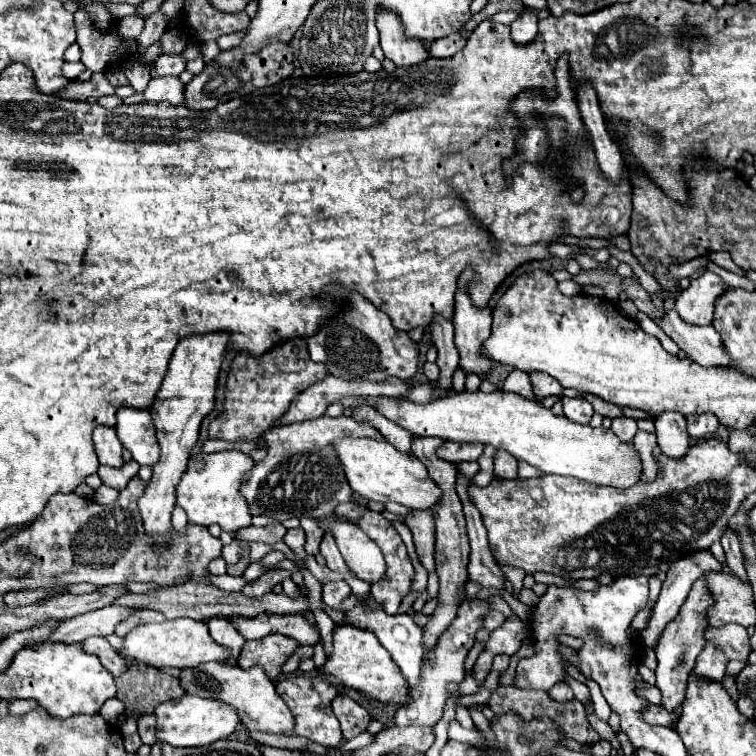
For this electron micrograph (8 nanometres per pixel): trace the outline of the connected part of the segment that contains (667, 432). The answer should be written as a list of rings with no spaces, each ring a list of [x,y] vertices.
[[[667,412],[655,418],[657,444],[669,458],[683,458],[689,450],[689,434],[685,428],[685,416],[677,412]]]

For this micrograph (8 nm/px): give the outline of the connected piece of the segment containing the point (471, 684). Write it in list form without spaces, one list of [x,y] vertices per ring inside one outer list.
[[[471,672],[471,674],[467,674],[465,680],[459,684],[459,694],[461,694],[461,696],[471,696],[471,694],[475,694],[477,690],[479,690],[479,684],[477,684],[473,672]]]

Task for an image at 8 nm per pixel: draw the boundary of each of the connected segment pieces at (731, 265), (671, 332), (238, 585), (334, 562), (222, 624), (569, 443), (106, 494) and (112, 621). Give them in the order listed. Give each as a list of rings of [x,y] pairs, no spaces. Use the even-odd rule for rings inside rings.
[[[717,252],[717,254],[709,254],[709,258],[711,258],[711,262],[715,262],[717,266],[721,266],[721,268],[725,268],[725,270],[731,270],[731,272],[735,272],[735,274],[739,274],[739,276],[743,276],[745,272],[729,258],[729,254],[725,254],[725,252]]]
[[[671,310],[665,312],[661,328],[693,362],[701,366],[733,366],[721,334],[713,326],[685,326],[675,310]]]
[[[228,574],[221,576],[207,575],[206,579],[210,580],[212,585],[227,592],[240,592],[241,589],[248,584],[243,575],[237,577]]]
[[[325,530],[325,536],[323,536],[323,542],[321,542],[321,554],[323,558],[327,560],[327,566],[333,570],[333,572],[339,572],[341,576],[353,576],[349,572],[349,568],[345,566],[345,560],[335,544],[335,536],[331,530]]]
[[[223,616],[211,618],[211,620],[207,622],[207,626],[209,626],[209,632],[211,632],[213,640],[215,640],[217,644],[221,644],[221,646],[225,646],[225,648],[231,650],[229,662],[235,664],[235,660],[237,660],[237,656],[239,656],[239,652],[241,652],[241,648],[243,648],[243,644],[245,644],[245,638],[241,638],[239,630],[233,628],[231,622],[225,620]]]
[[[495,390],[491,394],[485,392],[461,392],[453,396],[445,396],[427,404],[411,404],[403,402],[399,398],[381,398],[377,412],[381,412],[385,418],[397,422],[399,426],[407,428],[411,434],[417,436],[439,436],[453,442],[481,442],[491,444],[495,448],[507,450],[517,460],[525,460],[535,468],[541,468],[545,474],[561,474],[561,476],[573,476],[585,482],[593,482],[599,486],[613,486],[613,488],[631,488],[641,478],[643,466],[639,452],[633,444],[619,440],[611,430],[599,426],[591,428],[589,424],[577,424],[571,422],[565,416],[555,416],[549,408],[545,408],[539,400],[527,400],[521,394]]]
[[[101,486],[101,488],[95,490],[95,496],[93,496],[93,498],[95,498],[95,502],[99,502],[99,504],[111,504],[111,502],[117,500],[117,496],[119,496],[117,490],[107,488],[107,486]]]
[[[105,606],[89,614],[79,614],[77,618],[63,620],[57,630],[51,634],[51,640],[57,642],[83,642],[91,636],[109,636],[115,632],[115,626],[127,620],[135,610],[127,606]]]

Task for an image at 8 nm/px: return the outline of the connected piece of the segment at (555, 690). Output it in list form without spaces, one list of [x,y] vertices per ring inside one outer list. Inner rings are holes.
[[[559,682],[557,686],[553,686],[549,690],[549,696],[555,700],[555,702],[567,702],[567,700],[573,700],[573,692],[569,688],[567,682]]]

